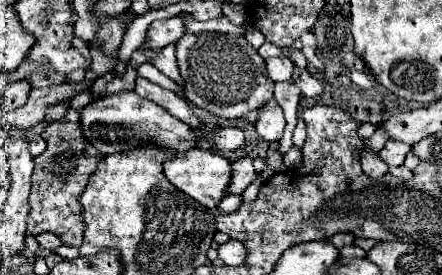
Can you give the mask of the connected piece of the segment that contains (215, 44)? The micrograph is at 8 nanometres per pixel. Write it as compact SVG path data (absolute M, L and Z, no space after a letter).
M218 32L184 34L176 42L176 58L184 82L184 98L220 118L242 118L272 98L274 82L266 72L266 62L244 36Z

